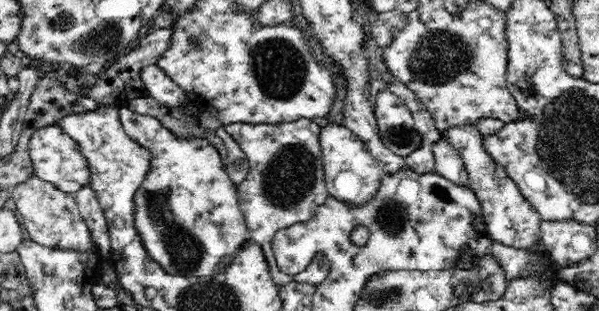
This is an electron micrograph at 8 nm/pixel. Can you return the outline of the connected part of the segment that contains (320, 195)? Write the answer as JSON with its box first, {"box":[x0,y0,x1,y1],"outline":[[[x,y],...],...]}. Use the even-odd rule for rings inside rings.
{"box":[225,117,331,289],"outline":[[[300,117],[280,123],[231,123],[225,128],[250,158],[248,177],[238,186],[240,207],[247,219],[250,239],[256,240],[263,247],[275,282],[280,286],[296,282],[308,285],[311,289],[320,286],[329,278],[329,265],[320,262],[310,265],[302,273],[288,275],[280,271],[273,246],[278,231],[312,219],[331,196],[321,160],[320,125],[316,125],[313,119]]]}

